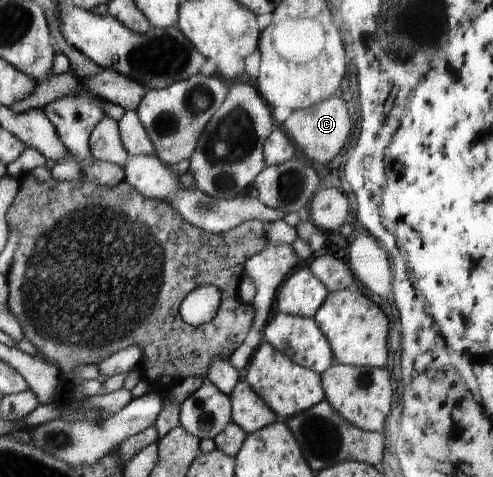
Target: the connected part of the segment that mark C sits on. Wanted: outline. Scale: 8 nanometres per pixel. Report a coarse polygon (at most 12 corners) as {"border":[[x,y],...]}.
{"border":[[327,98],[282,127],[305,159],[328,164],[350,136],[346,103]]}

